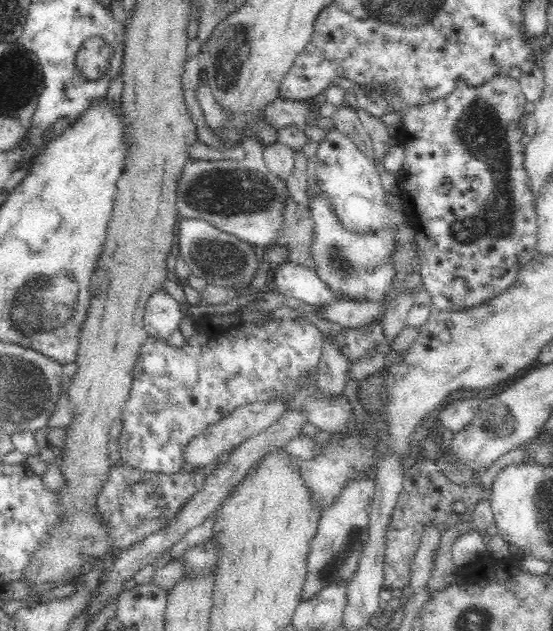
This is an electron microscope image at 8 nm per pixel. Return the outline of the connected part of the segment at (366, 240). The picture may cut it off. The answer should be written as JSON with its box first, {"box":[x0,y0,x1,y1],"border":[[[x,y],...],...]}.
{"box":[309,188,397,300],"border":[[[315,188],[310,194],[309,209],[316,223],[313,245],[316,274],[330,285],[338,300],[380,298],[396,272],[392,252],[395,252],[397,243],[393,232],[378,230],[374,233],[358,234],[346,230],[331,212],[330,205],[315,192]]]}

